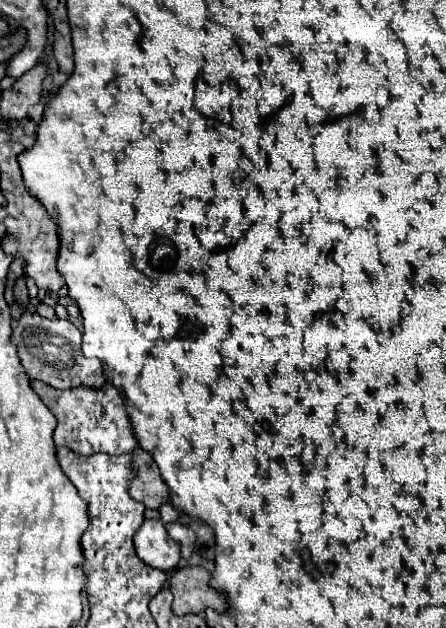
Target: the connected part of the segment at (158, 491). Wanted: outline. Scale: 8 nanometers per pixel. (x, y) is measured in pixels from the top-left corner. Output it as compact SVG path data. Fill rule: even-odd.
M140 447L132 451L134 465L136 465L136 477L130 485L130 495L144 503L148 509L158 509L162 503L168 501L168 487L160 479L158 465L154 463L152 455Z

